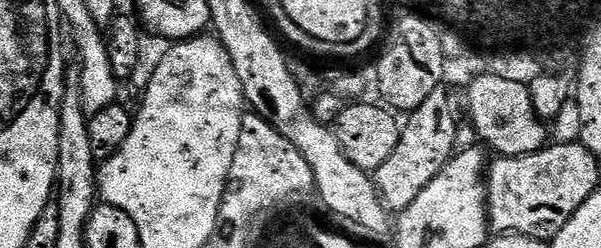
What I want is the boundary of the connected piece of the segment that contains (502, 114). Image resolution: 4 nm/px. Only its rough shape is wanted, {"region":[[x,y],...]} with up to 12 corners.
{"region":[[480,75],[465,94],[468,121],[495,155],[547,145],[529,86]]}

